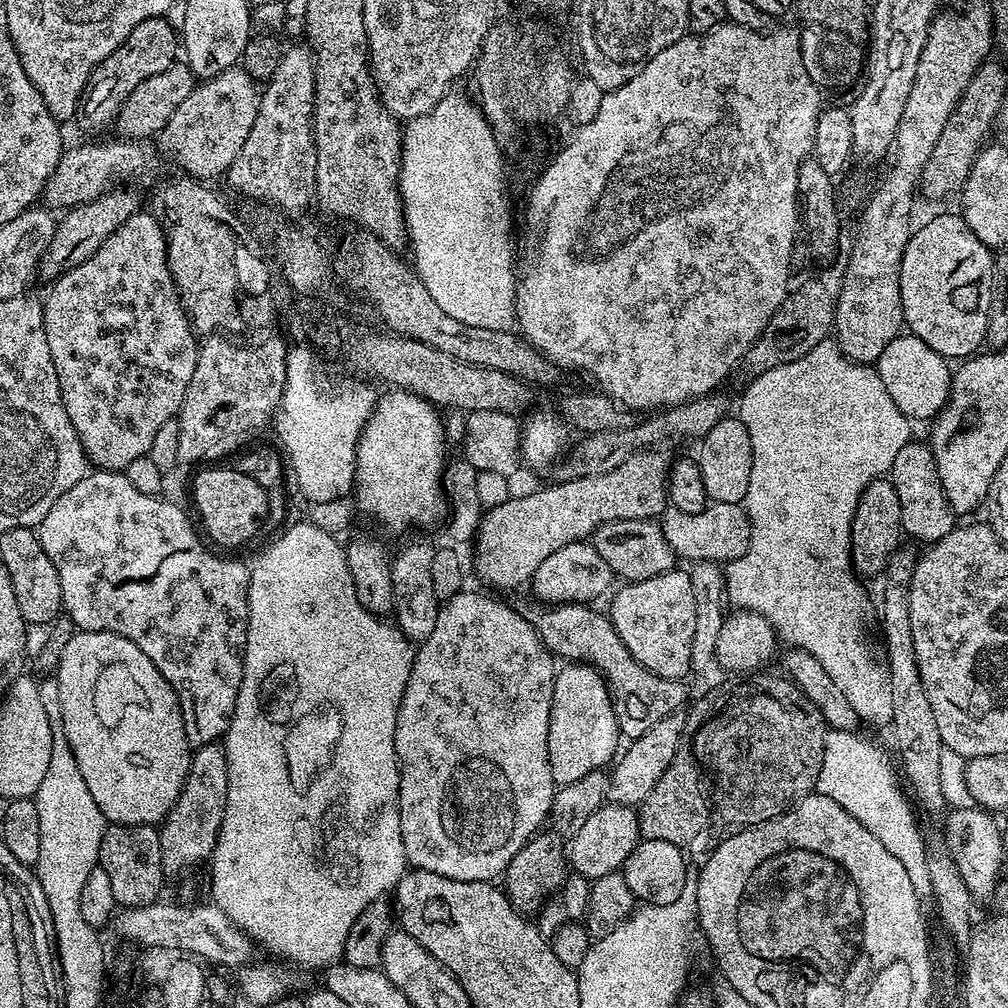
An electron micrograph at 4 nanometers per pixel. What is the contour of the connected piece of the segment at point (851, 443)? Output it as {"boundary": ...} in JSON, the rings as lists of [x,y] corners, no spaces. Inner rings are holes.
{"boundary":[[[829,338],[818,342],[810,354],[798,358],[798,362],[786,362],[786,366],[774,366],[774,370],[766,370],[757,380],[747,385],[744,397],[740,400],[740,412],[738,419],[744,423],[750,434],[750,446],[752,447],[752,465],[750,466],[750,486],[746,490],[746,498],[742,507],[750,518],[752,537],[748,543],[746,554],[742,554],[736,560],[727,561],[724,568],[724,581],[728,584],[728,599],[737,609],[757,612],[762,618],[766,618],[772,624],[777,637],[784,640],[793,649],[809,652],[818,662],[822,662],[822,670],[838,682],[838,690],[846,694],[846,698],[855,706],[859,719],[868,724],[891,725],[894,718],[894,698],[888,685],[888,670],[883,663],[880,664],[872,657],[872,648],[864,637],[864,588],[861,577],[852,566],[852,523],[854,514],[860,505],[862,494],[866,486],[872,480],[887,477],[894,466],[894,457],[902,446],[913,439],[913,425],[908,417],[894,406],[894,398],[886,394],[886,386],[882,386],[882,378],[876,372],[875,367],[867,364],[856,364],[849,360],[841,350],[835,339]]]}

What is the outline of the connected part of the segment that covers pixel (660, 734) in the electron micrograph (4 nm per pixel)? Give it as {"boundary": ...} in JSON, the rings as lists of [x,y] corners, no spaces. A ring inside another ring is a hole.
{"boundary":[[[683,711],[670,714],[666,718],[662,718],[662,722],[654,722],[654,726],[650,726],[650,730],[646,730],[638,739],[631,741],[627,745],[628,749],[626,749],[627,747],[623,749],[624,757],[622,757],[622,752],[622,755],[610,768],[608,800],[611,803],[638,806],[643,802],[646,794],[650,794],[650,790],[654,790],[658,778],[662,778],[662,774],[666,774],[666,766],[670,766],[670,762],[674,762],[674,754],[678,750],[681,738],[684,737],[685,723],[686,716]]]}

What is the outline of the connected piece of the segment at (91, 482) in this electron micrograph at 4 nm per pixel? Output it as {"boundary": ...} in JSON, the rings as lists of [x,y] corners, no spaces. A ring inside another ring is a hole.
{"boundary":[[[92,470],[87,476],[82,477],[42,518],[38,525],[38,535],[42,542],[42,550],[50,557],[50,562],[54,562],[54,570],[58,570],[58,582],[62,582],[62,598],[64,599],[63,611],[67,619],[81,632],[113,632],[122,638],[130,638],[158,666],[162,678],[170,682],[170,686],[180,697],[180,709],[184,719],[184,733],[189,745],[193,749],[201,748],[207,744],[214,744],[223,741],[228,734],[228,727],[234,714],[234,706],[238,698],[238,690],[242,686],[242,674],[244,673],[244,643],[248,633],[248,583],[250,582],[250,568],[247,563],[240,560],[223,560],[220,556],[215,556],[211,552],[211,547],[204,548],[205,541],[201,533],[192,529],[192,524],[188,521],[188,516],[176,504],[164,500],[163,495],[151,496],[142,494],[124,476],[123,471],[109,472],[107,470]]]}

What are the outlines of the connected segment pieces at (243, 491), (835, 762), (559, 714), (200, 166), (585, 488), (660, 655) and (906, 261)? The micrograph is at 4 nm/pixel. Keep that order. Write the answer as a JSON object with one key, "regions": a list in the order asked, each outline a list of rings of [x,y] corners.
{"regions":[[[[204,466],[200,473],[196,476],[196,481],[192,484],[192,500],[196,503],[196,508],[200,511],[200,520],[204,523],[203,531],[208,531],[207,539],[213,545],[221,544],[224,548],[240,548],[247,540],[252,540],[260,532],[260,524],[265,523],[268,515],[268,495],[262,490],[262,486],[258,486],[258,482],[254,482],[254,478],[250,478],[246,474],[242,474],[234,466],[228,468],[212,468],[216,466]]],[[[829,729],[824,743],[822,767],[818,772],[815,793],[838,802],[842,810],[846,810],[846,814],[858,818],[858,822],[862,822],[862,826],[866,826],[870,834],[874,834],[874,838],[878,838],[878,842],[882,842],[882,846],[886,846],[886,850],[890,850],[890,854],[894,854],[894,858],[898,858],[898,862],[906,866],[906,875],[910,877],[910,883],[914,885],[914,890],[921,902],[931,901],[932,887],[930,886],[926,836],[920,833],[920,828],[916,825],[916,816],[912,813],[907,798],[898,789],[898,778],[889,756],[874,741],[864,738],[861,734],[859,731]]],[[[565,663],[556,673],[548,735],[550,774],[557,785],[578,782],[578,778],[586,778],[586,774],[611,765],[620,743],[622,737],[616,721],[616,705],[612,702],[607,680],[590,664]]],[[[243,67],[227,68],[210,80],[197,83],[190,98],[170,114],[170,122],[161,130],[158,143],[164,152],[192,179],[212,182],[215,176],[223,177],[228,167],[238,158],[246,137],[258,118],[261,89]]],[[[645,450],[636,452],[630,458],[626,458],[626,462],[622,462],[622,466],[618,466],[618,470],[610,470],[606,474],[594,474],[586,478],[574,478],[573,480],[562,480],[552,482],[549,488],[540,488],[537,492],[528,492],[525,496],[513,495],[511,499],[487,509],[480,519],[479,528],[476,531],[474,539],[474,549],[476,548],[476,572],[489,584],[487,587],[492,588],[516,588],[519,584],[527,585],[531,581],[532,576],[538,570],[538,566],[542,566],[542,561],[550,554],[554,554],[554,550],[562,550],[562,546],[573,544],[576,540],[587,541],[596,529],[602,527],[603,524],[609,524],[615,520],[651,520],[659,517],[665,511],[668,504],[668,481],[670,479],[670,460],[664,456],[665,453],[660,450]]],[[[673,570],[666,574],[658,574],[654,578],[633,580],[625,583],[624,588],[617,587],[612,600],[610,619],[618,638],[630,650],[630,654],[646,670],[658,674],[662,678],[671,680],[684,680],[687,672],[693,671],[692,647],[694,646],[694,582],[687,571]]],[[[955,215],[936,216],[913,231],[902,254],[900,293],[904,323],[911,335],[922,338],[922,342],[926,342],[926,346],[930,346],[930,350],[934,350],[939,356],[967,358],[979,353],[986,344],[986,326],[990,310],[990,274],[994,252],[981,242],[974,230],[970,230],[970,226],[966,226],[963,215]]]]}

